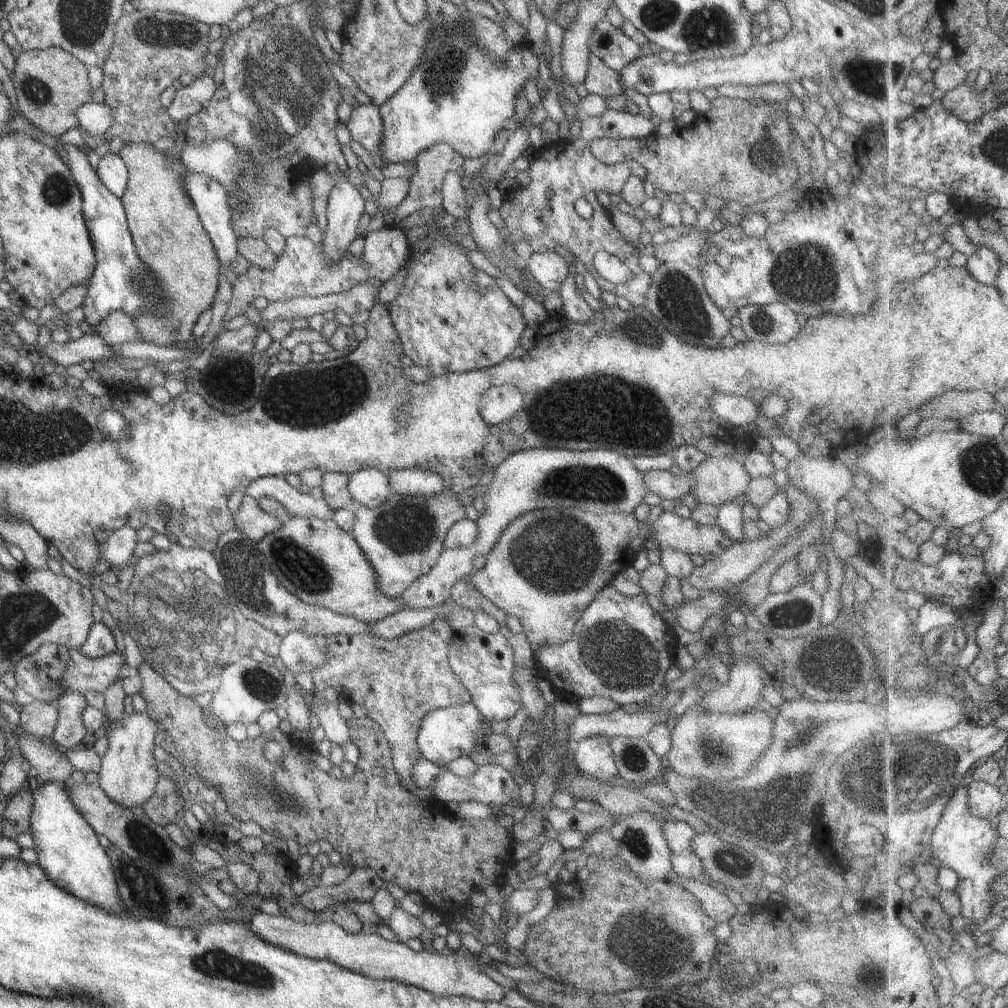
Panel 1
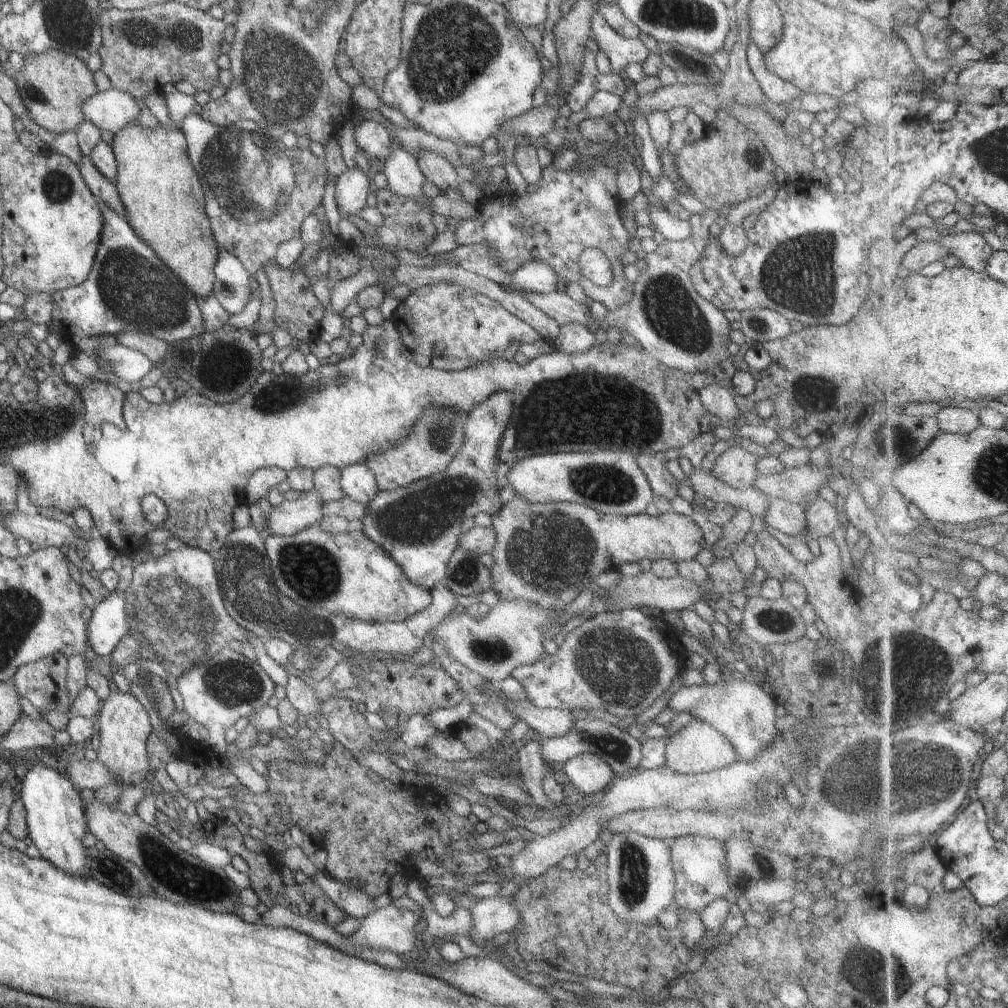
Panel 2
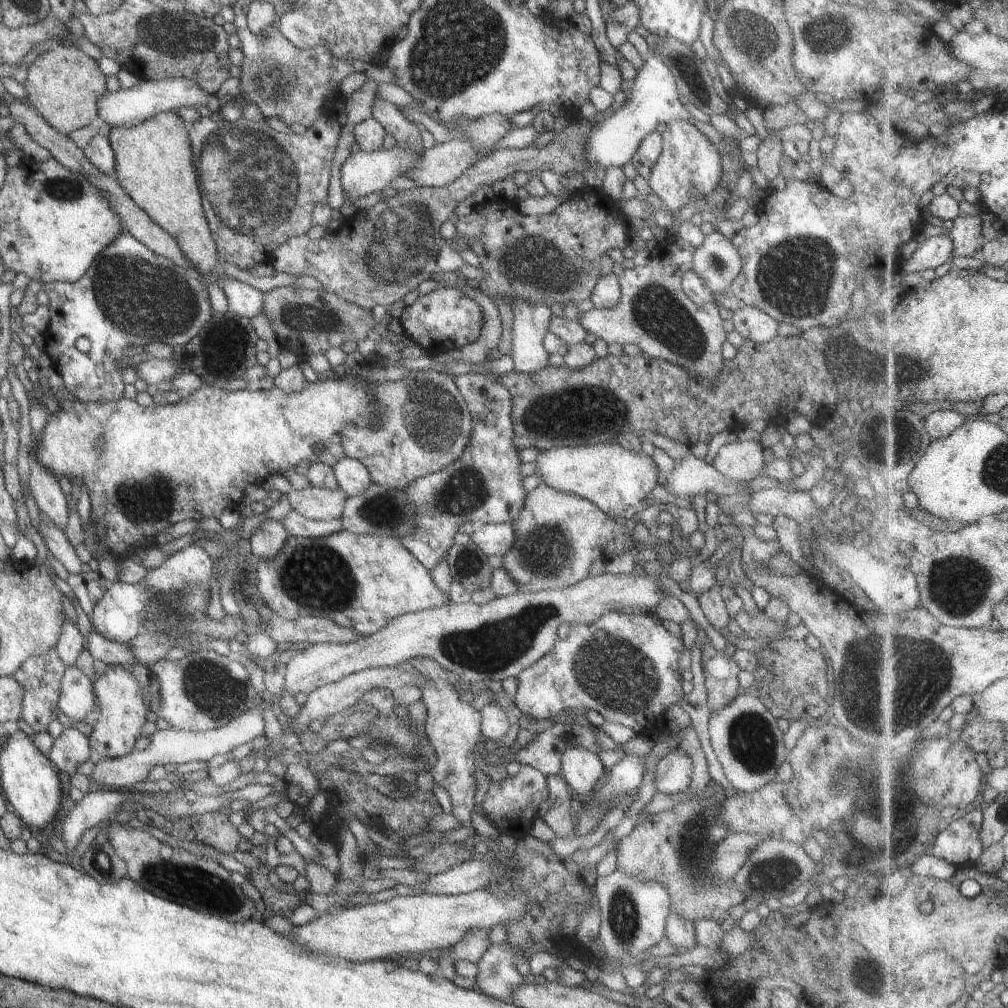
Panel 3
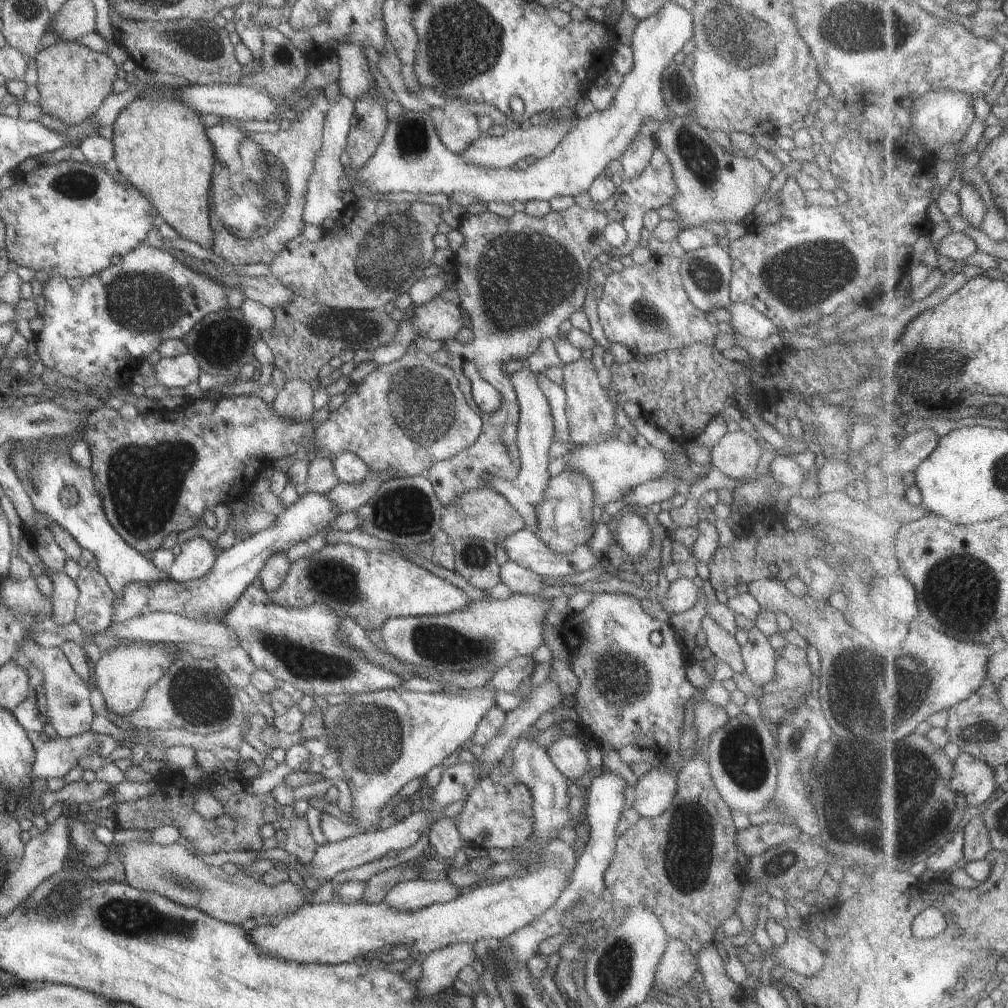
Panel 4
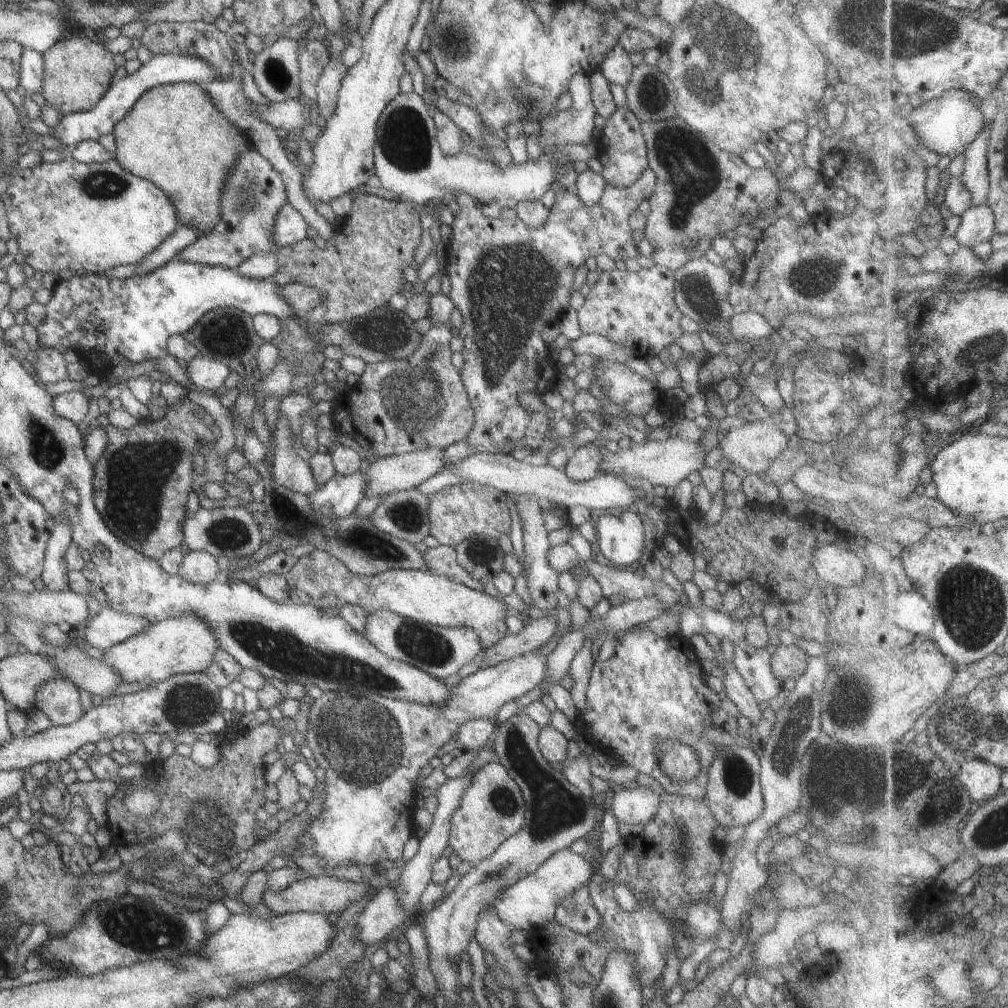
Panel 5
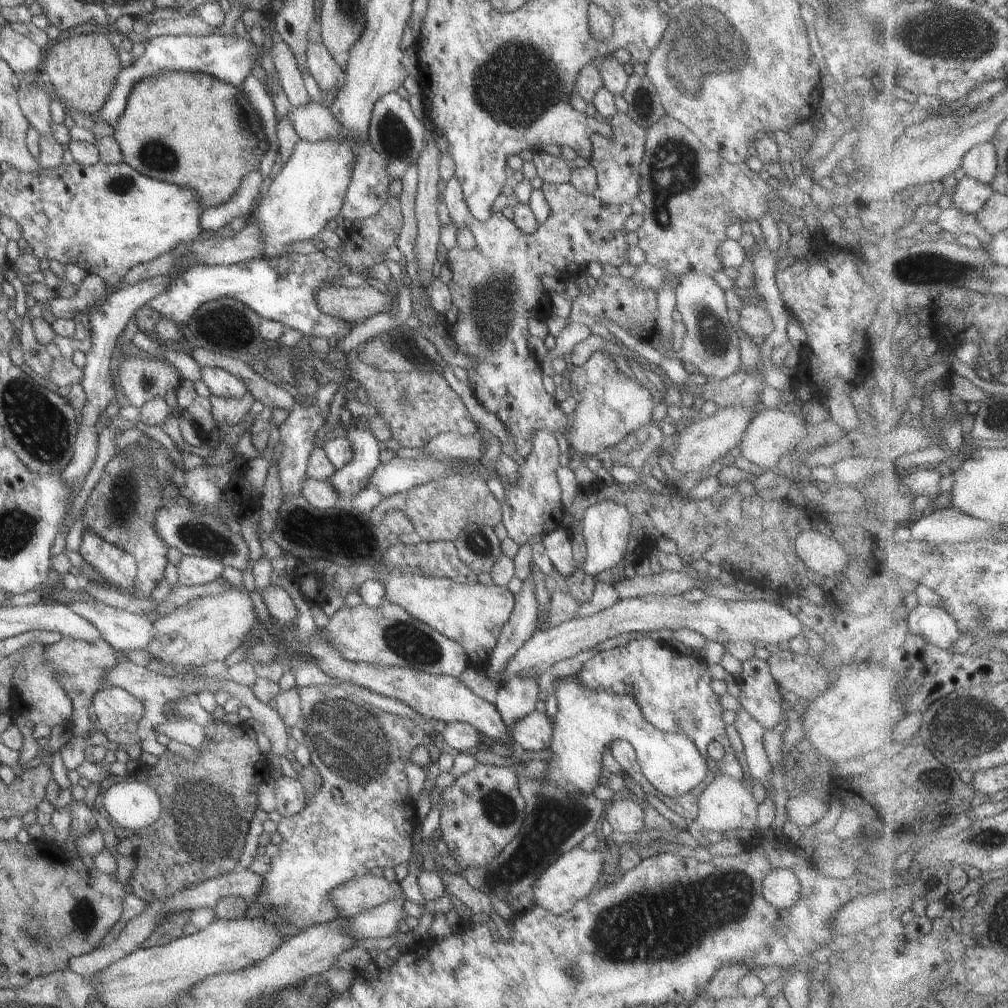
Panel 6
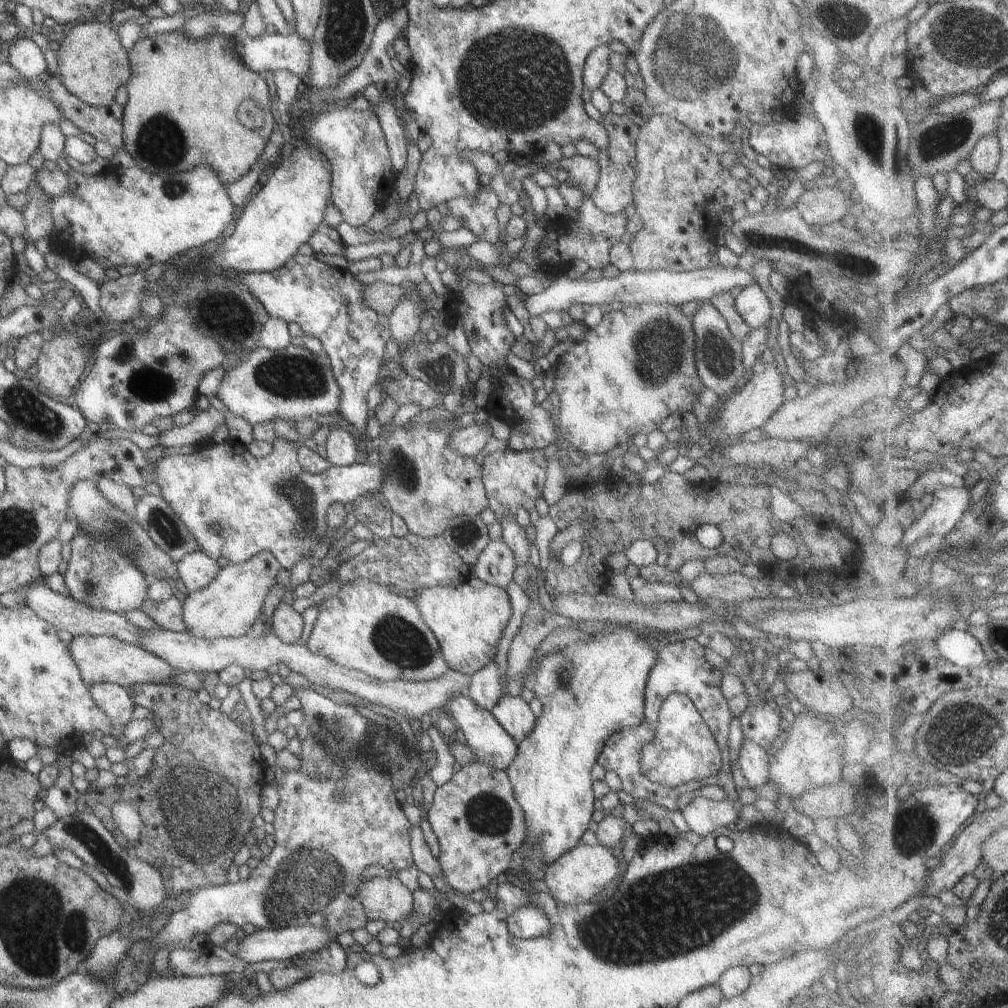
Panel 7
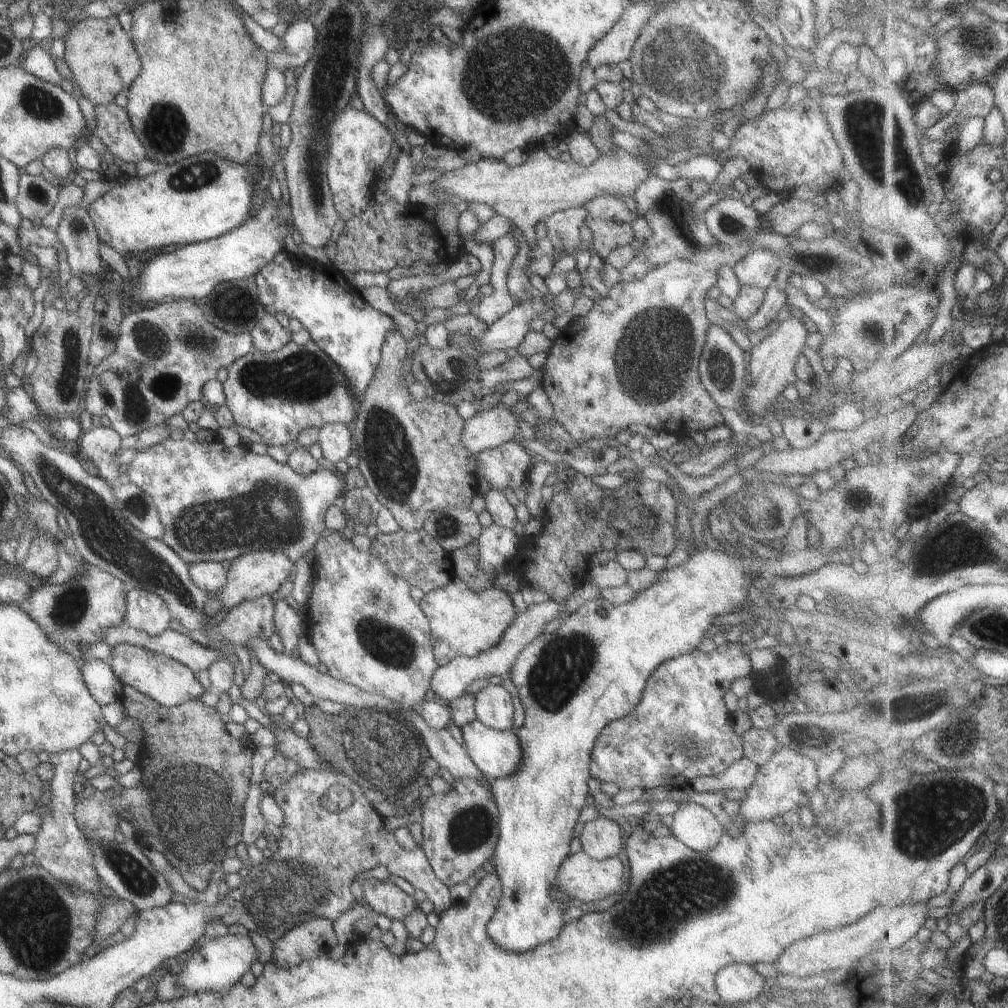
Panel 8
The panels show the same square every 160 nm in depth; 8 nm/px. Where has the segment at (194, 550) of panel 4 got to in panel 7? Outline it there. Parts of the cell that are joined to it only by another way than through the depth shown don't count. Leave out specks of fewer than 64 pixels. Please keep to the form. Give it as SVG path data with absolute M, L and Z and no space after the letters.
M189 552L176 563L177 576L187 592L195 592L207 586L220 570L215 559L202 552Z

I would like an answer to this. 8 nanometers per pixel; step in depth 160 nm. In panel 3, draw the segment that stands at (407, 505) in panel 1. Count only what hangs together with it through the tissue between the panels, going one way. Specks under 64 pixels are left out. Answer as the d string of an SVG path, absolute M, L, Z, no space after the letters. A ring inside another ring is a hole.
M467 373L453 377L453 383L459 394L463 396L465 405L473 416L473 426L470 436L461 455L448 466L432 474L413 480L407 487L404 487L403 494L407 498L407 502L411 502L414 509L407 511L407 514L395 514L395 524L397 524L397 536L391 540L398 541L409 554L413 554L413 558L417 560L425 570L429 571L437 560L441 560L447 555L447 550L451 548L453 536L455 536L457 526L461 523L469 522L476 525L485 525L487 523L513 523L517 517L519 510L523 506L525 500L525 492L519 466L521 460L518 451L513 446L513 422L511 421L511 396L507 392L507 388L499 382L499 375L495 374L475 374ZM483 408L487 409L495 417L494 423L487 423L479 418L479 413Z

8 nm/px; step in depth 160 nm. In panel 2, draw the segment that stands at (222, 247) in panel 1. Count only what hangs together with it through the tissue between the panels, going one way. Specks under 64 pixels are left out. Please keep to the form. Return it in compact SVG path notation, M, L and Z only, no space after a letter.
M219 249L214 261L212 296L227 314L242 311L249 301L248 272L236 256Z

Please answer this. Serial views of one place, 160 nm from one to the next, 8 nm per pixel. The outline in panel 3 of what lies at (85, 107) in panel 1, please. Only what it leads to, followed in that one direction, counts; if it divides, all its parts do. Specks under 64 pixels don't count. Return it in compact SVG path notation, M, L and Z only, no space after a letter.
M174 77L149 79L134 79L132 85L127 88L121 88L116 92L108 92L101 94L97 98L97 121L98 123L113 126L136 126L148 120L157 113L177 110L177 108L195 106L206 106L211 110L216 109L220 104L217 103L217 96L207 94L203 88L199 88L197 84L189 78Z

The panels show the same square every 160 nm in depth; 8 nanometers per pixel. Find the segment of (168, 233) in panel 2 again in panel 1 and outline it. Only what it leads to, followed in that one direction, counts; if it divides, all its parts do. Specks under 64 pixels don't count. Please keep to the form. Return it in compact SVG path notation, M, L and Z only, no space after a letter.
M131 141L119 152L128 172L120 201L133 246L141 262L152 272L162 289L160 305L147 315L132 318L138 338L157 346L173 347L175 342L194 340L191 328L199 314L210 308L217 290L219 263L208 234L204 232L195 207L182 185L184 166L156 152L151 144Z

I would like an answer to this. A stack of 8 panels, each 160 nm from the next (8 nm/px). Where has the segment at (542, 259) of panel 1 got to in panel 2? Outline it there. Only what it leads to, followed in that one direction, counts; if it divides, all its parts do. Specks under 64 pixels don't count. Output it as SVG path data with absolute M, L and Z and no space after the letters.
M535 259L524 262L511 274L509 285L497 284L521 296L523 293L551 292L558 282L555 271L549 265Z

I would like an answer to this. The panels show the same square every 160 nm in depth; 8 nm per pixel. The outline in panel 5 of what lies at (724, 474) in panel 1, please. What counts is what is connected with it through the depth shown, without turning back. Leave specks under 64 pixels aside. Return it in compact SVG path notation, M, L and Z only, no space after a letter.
M769 417L749 421L738 428L729 429L719 436L714 446L719 449L721 456L737 468L745 470L747 474L758 474L766 470L769 464L787 448L787 443L791 439L777 428Z

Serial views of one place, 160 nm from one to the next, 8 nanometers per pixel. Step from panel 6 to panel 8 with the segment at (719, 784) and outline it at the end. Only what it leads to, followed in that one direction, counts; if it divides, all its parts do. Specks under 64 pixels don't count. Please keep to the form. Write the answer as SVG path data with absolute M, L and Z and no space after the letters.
M696 803L679 807L668 828L681 844L699 852L713 848L724 831L721 819Z

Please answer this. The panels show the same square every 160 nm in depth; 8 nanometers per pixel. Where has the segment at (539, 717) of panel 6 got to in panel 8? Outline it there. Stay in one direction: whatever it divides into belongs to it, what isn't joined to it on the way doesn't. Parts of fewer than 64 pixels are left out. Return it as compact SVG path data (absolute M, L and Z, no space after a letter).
M489 684L474 693L474 718L481 724L498 731L511 729L513 705L502 686Z

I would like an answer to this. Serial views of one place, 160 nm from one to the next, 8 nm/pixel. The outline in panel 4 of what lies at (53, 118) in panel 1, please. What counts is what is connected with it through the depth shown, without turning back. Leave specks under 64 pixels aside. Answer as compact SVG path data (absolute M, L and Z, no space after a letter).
M57 41L41 48L35 57L37 78L32 83L39 91L36 104L45 114L65 124L79 124L92 116L103 99L112 93L117 68L103 52L93 52L74 41Z

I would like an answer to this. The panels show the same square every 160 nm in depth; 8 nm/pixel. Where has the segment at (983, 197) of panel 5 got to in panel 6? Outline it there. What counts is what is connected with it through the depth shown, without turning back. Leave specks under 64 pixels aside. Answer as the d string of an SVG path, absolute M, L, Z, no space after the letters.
M991 141L975 146L965 156L962 168L966 176L971 176L989 186L995 181L999 169L997 148Z

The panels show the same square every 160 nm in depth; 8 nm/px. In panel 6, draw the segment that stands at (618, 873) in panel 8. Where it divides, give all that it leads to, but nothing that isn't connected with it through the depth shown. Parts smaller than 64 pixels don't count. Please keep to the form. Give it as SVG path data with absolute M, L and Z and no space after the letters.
M579 846L571 848L561 854L548 868L545 868L531 886L531 896L537 906L541 906L547 912L562 914L569 910L577 900L589 894L597 888L598 877L603 869L602 858L597 850L583 850Z

